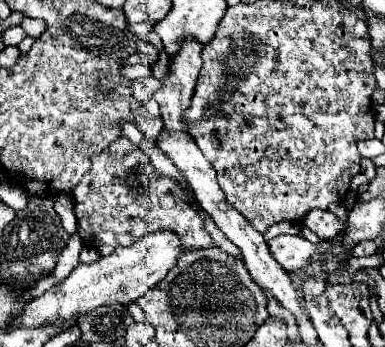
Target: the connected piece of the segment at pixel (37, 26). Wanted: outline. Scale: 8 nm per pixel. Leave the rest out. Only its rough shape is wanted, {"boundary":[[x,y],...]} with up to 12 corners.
{"boundary":[[24,17],[20,27],[34,39],[46,31],[42,19]]}

